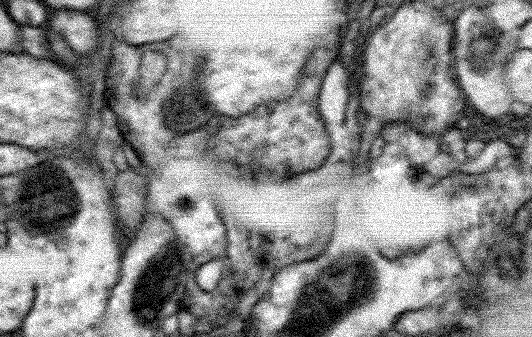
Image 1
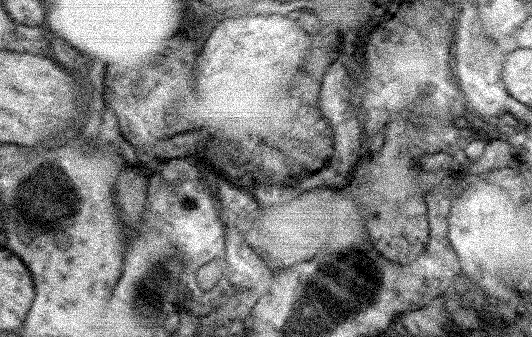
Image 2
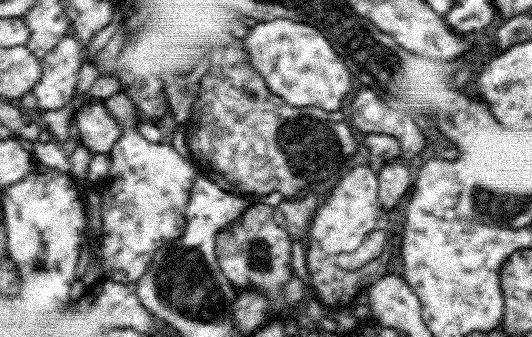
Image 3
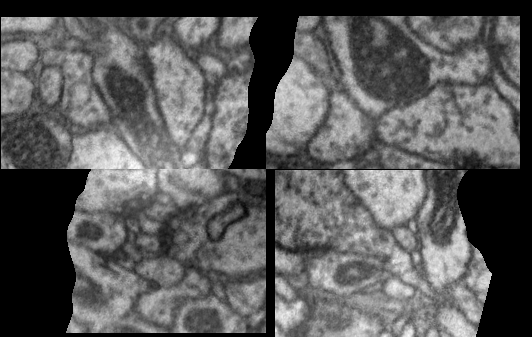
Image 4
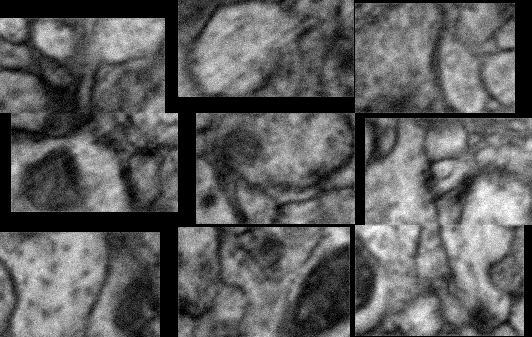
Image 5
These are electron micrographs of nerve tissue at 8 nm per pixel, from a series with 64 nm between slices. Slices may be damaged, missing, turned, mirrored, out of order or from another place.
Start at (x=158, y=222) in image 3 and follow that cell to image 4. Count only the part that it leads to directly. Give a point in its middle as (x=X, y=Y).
(x=468, y=126)

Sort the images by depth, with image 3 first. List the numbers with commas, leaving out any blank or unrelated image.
3, 4, 5, 2, 1

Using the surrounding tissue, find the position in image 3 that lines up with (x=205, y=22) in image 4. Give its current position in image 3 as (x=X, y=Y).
(x=474, y=11)

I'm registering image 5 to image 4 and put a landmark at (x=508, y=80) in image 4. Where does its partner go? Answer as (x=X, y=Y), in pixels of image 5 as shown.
(x=350, y=162)

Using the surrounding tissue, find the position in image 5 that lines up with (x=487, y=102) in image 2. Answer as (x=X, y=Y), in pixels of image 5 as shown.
(x=470, y=105)

